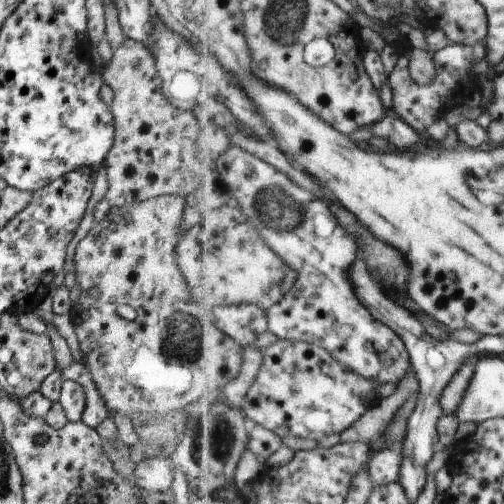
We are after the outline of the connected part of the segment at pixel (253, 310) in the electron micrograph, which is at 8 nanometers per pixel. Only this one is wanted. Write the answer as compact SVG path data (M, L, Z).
M256 304L222 306L216 309L217 325L246 347L270 328L268 311Z

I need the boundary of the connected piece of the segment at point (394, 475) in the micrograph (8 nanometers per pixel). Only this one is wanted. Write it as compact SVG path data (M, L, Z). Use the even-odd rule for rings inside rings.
M384 448L374 454L370 474L376 485L386 486L398 482L402 476L404 452L402 448Z

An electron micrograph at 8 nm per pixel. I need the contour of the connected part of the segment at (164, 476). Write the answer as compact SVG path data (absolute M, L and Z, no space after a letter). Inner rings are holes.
M143 460L133 471L136 484L146 492L166 492L170 490L173 476L172 464L169 460Z

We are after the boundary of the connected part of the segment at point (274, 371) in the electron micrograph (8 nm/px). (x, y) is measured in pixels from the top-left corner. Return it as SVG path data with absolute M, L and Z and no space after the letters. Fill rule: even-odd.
M283 339L266 349L264 360L244 411L252 423L261 424L284 439L296 436L319 441L330 434L343 434L372 406L382 402L376 398L379 384L346 368L323 346Z

